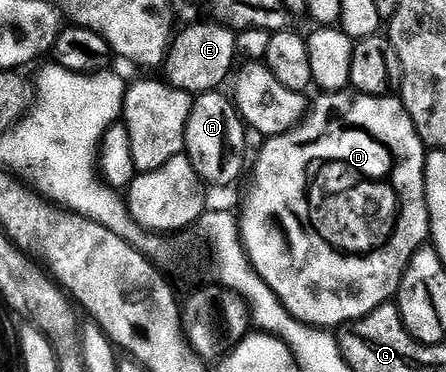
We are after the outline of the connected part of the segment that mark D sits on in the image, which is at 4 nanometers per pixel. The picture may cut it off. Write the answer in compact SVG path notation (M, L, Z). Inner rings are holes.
M348 96L337 97L340 99L329 108L324 127L309 142L296 146L291 133L265 141L256 162L252 211L242 218L243 246L257 276L277 294L293 317L317 328L347 326L374 312L374 308L391 303L400 290L402 276L414 252L430 238L424 187L426 147L404 103L396 96L344 97ZM390 134L402 138L392 140L396 142L398 152L402 152L402 158L406 158L404 144L410 142L412 196L406 196L406 214L402 214L404 204L398 188L398 154L380 140L390 138ZM352 196L360 202L362 214L356 220L362 222L326 222L326 228L318 228L318 238L324 238L328 252L334 252L336 256L326 256L324 252L318 252L320 248L308 246L310 230L306 220L312 224L314 220L318 222L318 216L324 210L346 206ZM292 242L296 252L292 252ZM342 258L354 262L350 264Z

